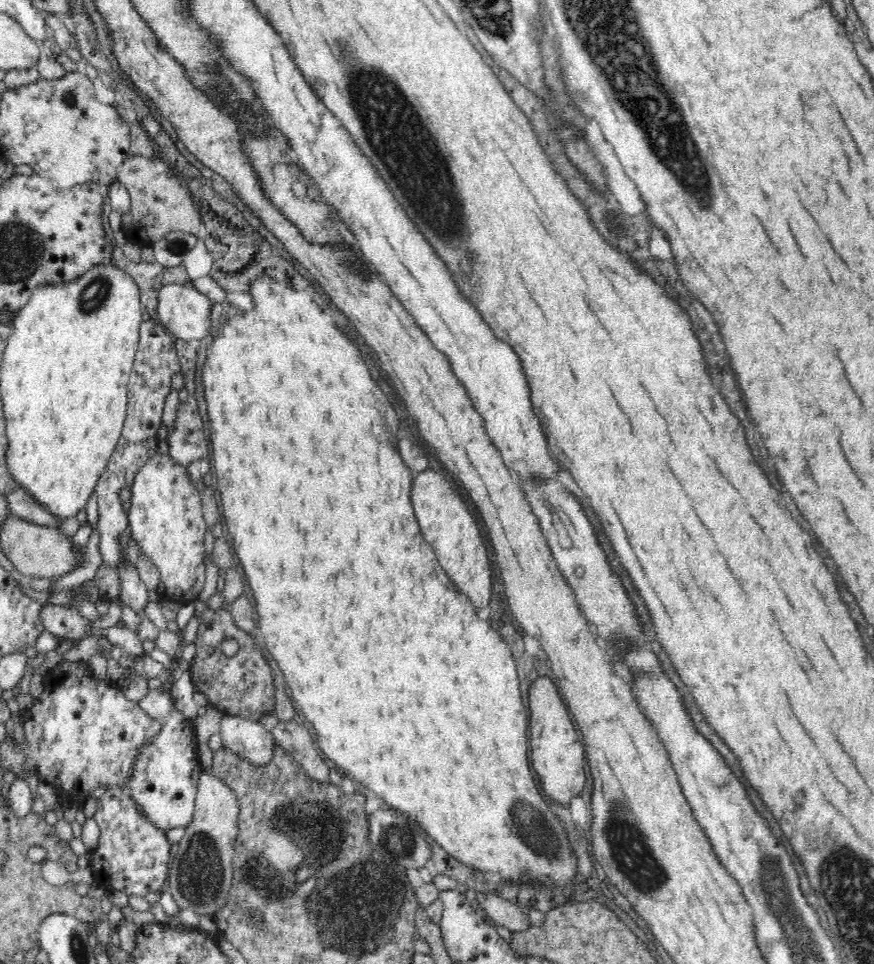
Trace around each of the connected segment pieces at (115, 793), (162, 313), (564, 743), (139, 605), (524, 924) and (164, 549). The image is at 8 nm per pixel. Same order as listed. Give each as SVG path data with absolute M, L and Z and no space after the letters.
M118 787L104 792L93 818L101 831L98 846L90 852L95 884L105 891L118 890L127 896L134 894L142 898L152 892L162 892L167 886L171 851L165 833L146 823L140 815L140 807Z
M170 283L158 292L158 318L182 340L202 340L211 333L212 301L191 284Z
M549 678L534 680L530 688L530 724L532 724L532 746L530 746L530 762L532 769L538 774L541 791L560 806L569 807L572 798L582 794L586 786L586 770L584 770L583 741L578 738L574 724L570 719L567 706L562 701L556 685Z
M120 550L119 568L113 572L114 579L121 580L120 599L128 605L136 614L144 617L144 610L148 604L148 590L141 581L136 566L132 566L130 561L122 559Z
M478 894L476 897L480 907L490 915L492 923L502 924L508 930L516 932L522 932L531 925L529 916L523 914L523 908L517 906L514 901L509 902L504 896L494 900L484 894Z
M157 453L136 472L133 484L130 486L132 497L130 509L127 512L131 536L136 544L156 566L160 580L157 584L157 594L165 600L192 605L198 600L204 588L206 564L204 564L204 538L206 538L207 522L201 507L201 495L192 481L189 467L178 464L170 455Z

